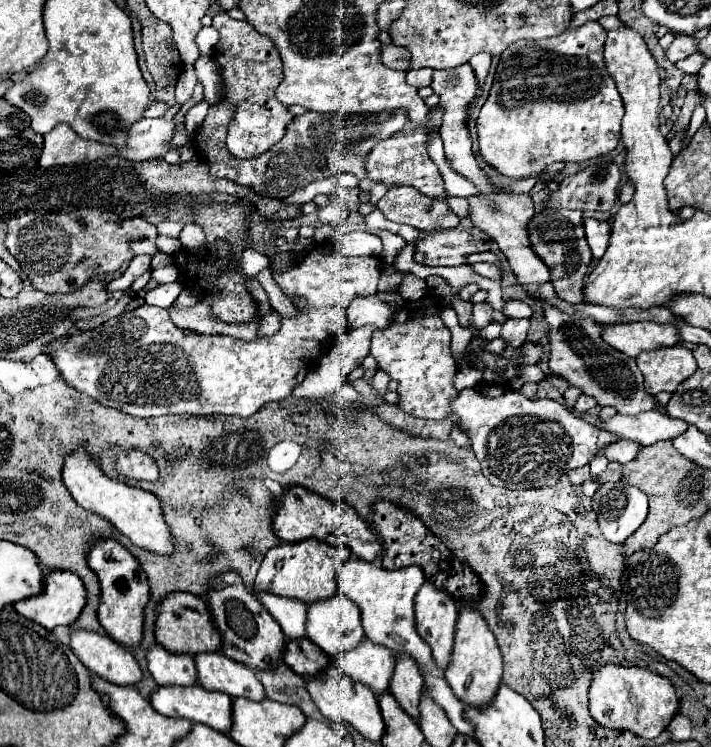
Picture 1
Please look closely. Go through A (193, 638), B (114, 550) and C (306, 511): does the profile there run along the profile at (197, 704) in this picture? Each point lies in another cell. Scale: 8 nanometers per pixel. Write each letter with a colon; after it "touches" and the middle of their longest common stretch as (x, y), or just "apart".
A: apart
B: apart
C: apart

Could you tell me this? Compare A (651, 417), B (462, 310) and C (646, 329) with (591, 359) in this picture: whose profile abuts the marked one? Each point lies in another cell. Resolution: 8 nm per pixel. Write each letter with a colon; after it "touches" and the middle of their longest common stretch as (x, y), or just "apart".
A: touches (638, 413)
B: apart
C: touches (612, 347)

